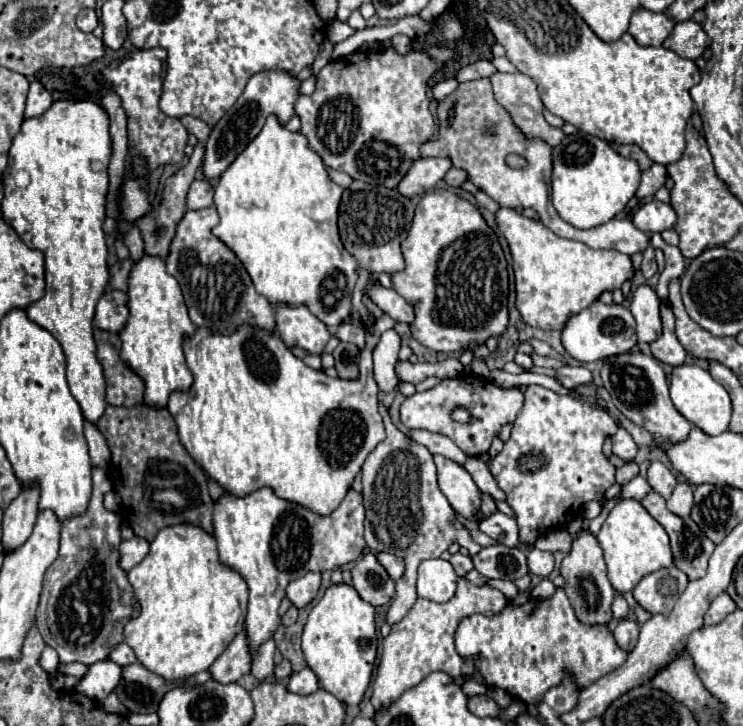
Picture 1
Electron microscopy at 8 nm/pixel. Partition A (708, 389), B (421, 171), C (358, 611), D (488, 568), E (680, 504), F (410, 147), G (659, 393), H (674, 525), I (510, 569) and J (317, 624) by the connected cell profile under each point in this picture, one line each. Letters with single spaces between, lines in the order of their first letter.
A
B
C J
D I
E
F
G
H

